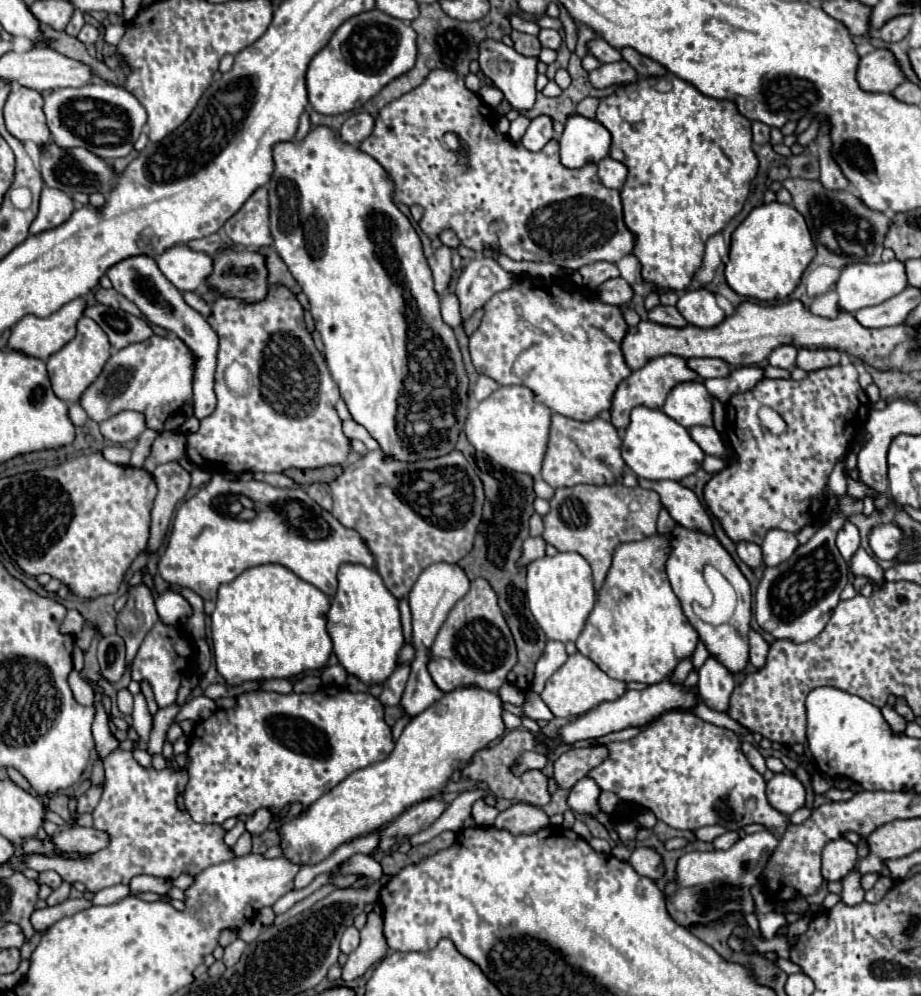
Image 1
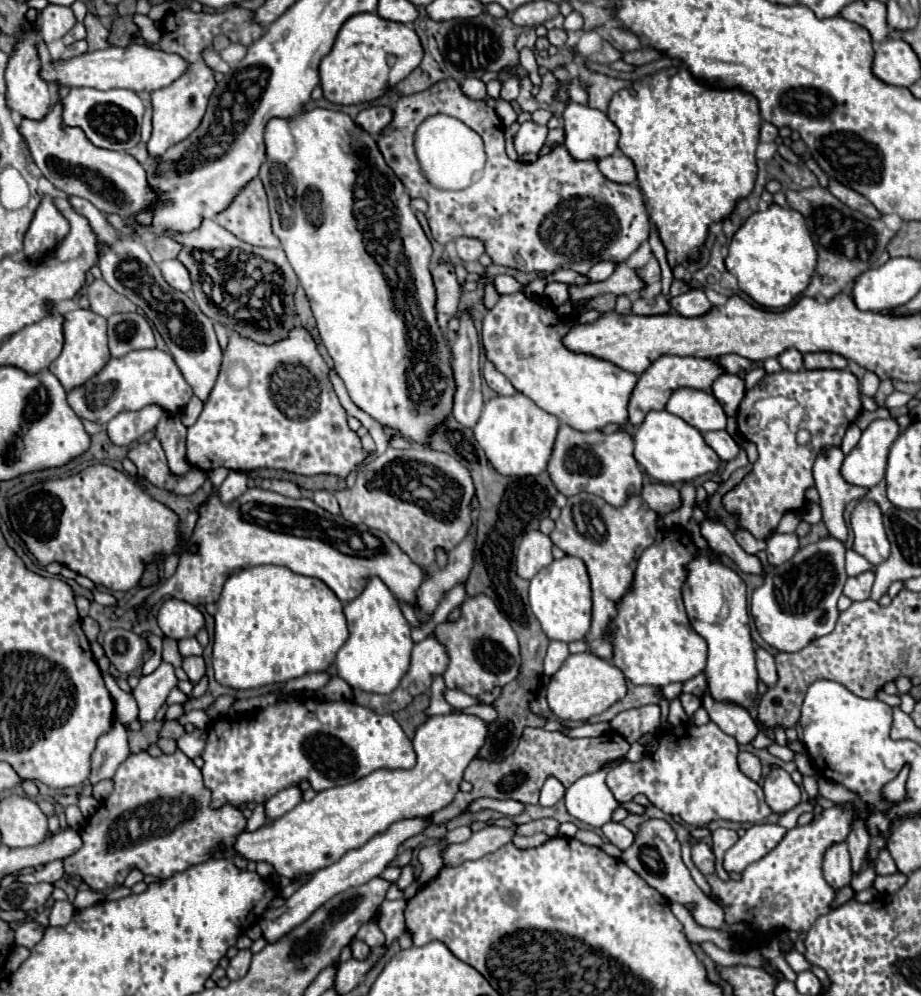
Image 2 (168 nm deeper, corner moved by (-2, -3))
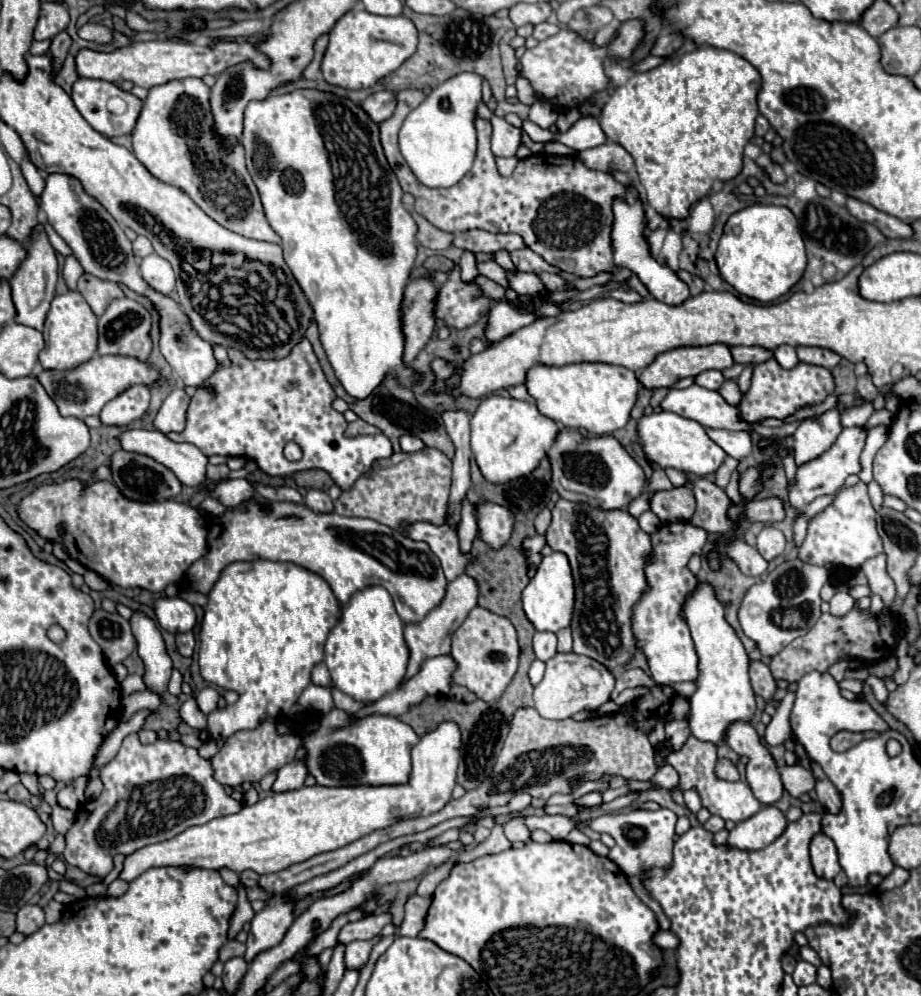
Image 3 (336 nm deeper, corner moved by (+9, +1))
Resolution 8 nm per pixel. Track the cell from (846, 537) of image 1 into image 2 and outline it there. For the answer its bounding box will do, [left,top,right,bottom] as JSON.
[814,447,868,541]

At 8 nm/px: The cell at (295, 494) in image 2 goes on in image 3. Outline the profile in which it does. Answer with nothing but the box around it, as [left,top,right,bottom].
[275,487,303,503]

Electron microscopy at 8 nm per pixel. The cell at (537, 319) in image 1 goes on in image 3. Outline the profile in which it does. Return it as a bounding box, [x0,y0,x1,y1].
[525,363,639,435]

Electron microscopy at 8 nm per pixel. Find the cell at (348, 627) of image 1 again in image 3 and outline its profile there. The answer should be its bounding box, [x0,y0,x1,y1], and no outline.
[325,585,409,701]

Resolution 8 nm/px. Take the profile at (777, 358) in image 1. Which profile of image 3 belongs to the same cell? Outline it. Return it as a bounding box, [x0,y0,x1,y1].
[773,345,799,369]

